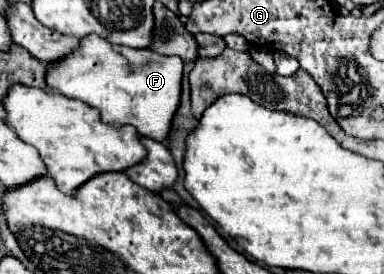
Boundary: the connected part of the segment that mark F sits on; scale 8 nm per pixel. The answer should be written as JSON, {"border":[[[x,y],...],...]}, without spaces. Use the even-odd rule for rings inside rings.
{"border":[[[90,34],[80,40],[78,50],[74,50],[70,56],[62,58],[60,62],[52,64],[52,68],[48,68],[48,88],[98,108],[102,112],[102,118],[108,124],[116,124],[116,128],[130,124],[142,136],[166,142],[172,130],[174,114],[180,104],[180,94],[182,94],[182,60],[178,56],[162,56],[148,48],[136,50],[128,46],[118,46],[96,34]]]}

